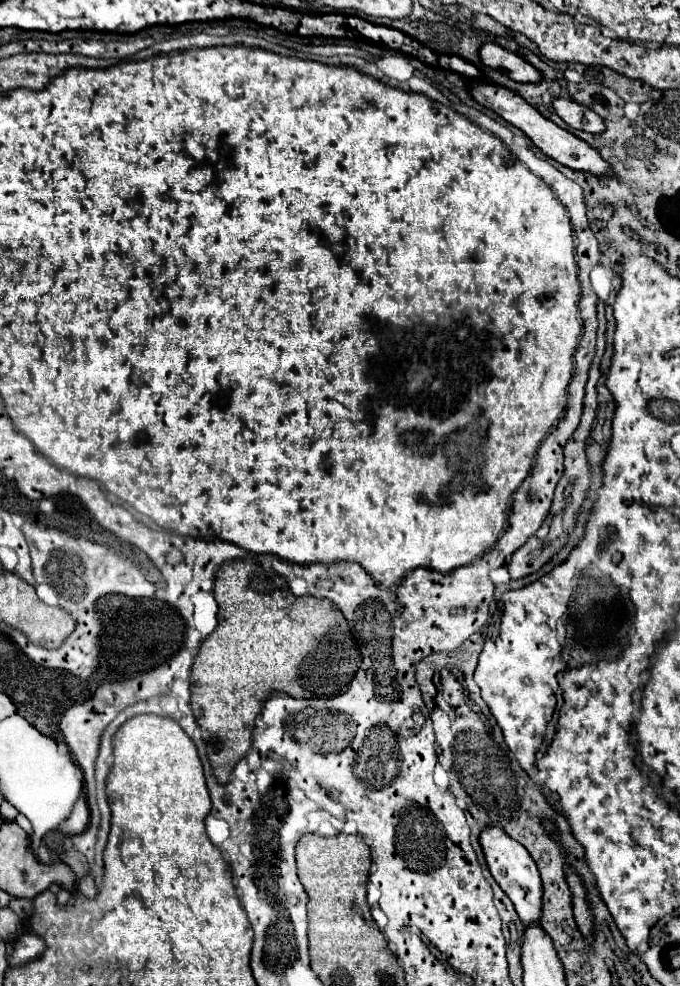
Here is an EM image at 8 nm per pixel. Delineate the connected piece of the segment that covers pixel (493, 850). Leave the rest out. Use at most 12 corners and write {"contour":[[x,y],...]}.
{"contour":[[502,829],[480,835],[492,877],[524,925],[542,919],[534,859]]}

